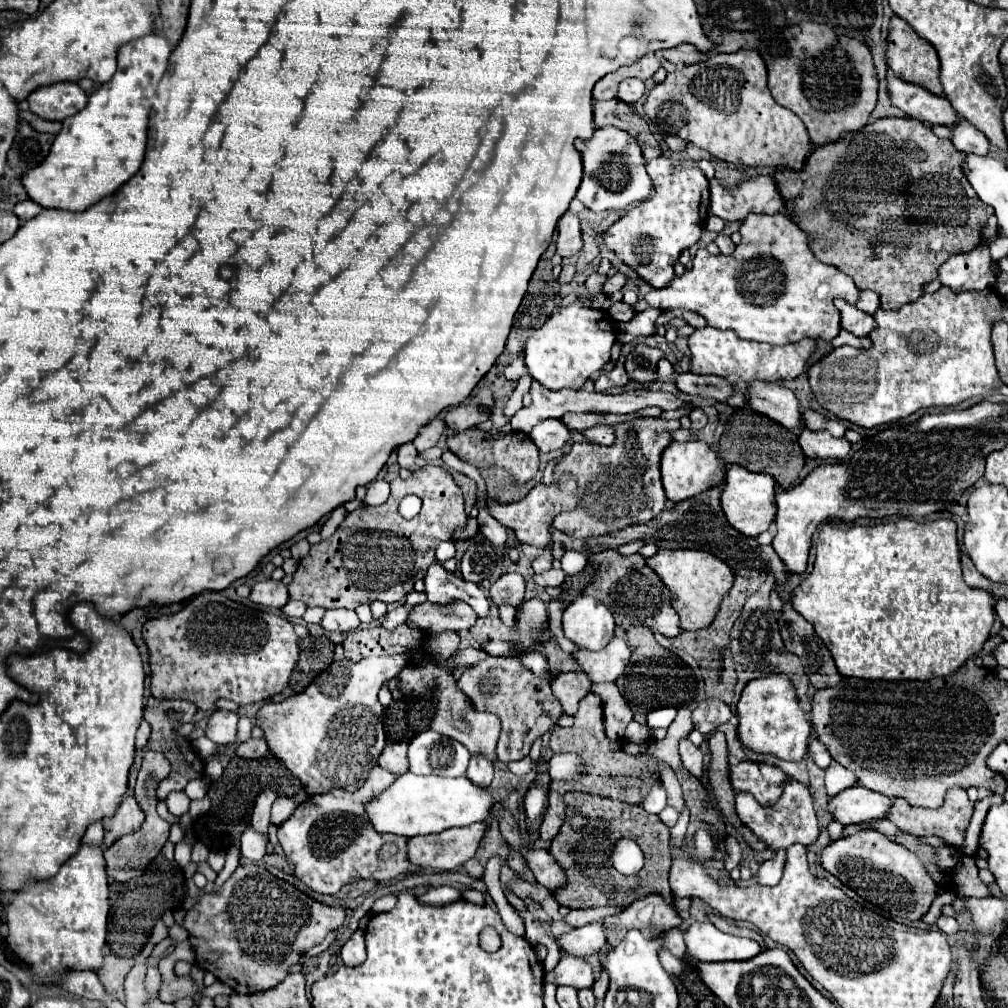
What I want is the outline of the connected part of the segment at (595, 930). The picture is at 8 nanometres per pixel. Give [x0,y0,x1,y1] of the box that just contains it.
[558,921,606,957]

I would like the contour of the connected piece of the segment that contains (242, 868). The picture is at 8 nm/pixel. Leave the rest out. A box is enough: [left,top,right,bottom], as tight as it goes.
[184,865,346,995]

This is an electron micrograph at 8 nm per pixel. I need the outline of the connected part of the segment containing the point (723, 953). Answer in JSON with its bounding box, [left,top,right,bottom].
[686,921,762,961]

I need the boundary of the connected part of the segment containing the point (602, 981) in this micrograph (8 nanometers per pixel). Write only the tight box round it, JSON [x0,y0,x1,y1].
[592,965,608,999]

